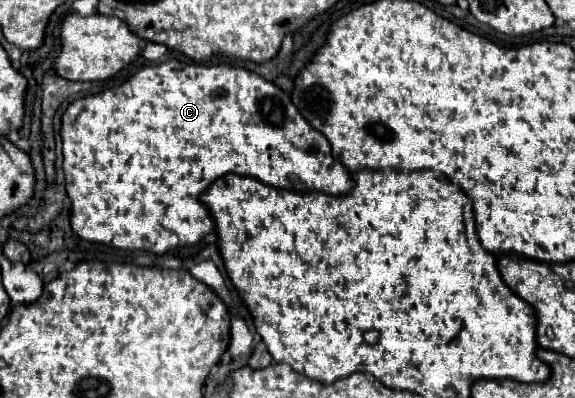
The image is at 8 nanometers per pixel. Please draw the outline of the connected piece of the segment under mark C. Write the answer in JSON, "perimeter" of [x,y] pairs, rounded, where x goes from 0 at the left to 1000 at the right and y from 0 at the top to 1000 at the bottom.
{"perimeter":[[[296,148],[282,163],[257,163],[243,173],[237,188],[230,188],[219,209],[212,209],[205,224],[188,224],[177,234],[167,234],[150,249],[129,254],[115,279],[108,299],[108,384],[111,384],[111,435],[115,435],[115,480],[125,505],[125,575],[136,595],[160,606],[160,611],[184,611],[205,626],[247,626],[261,631],[268,641],[292,636],[306,621],[334,621],[348,611],[365,580],[372,580],[372,550],[358,515],[348,505],[348,485],[355,485],[376,450],[383,450],[393,435],[410,440],[431,440],[442,450],[452,450],[463,465],[501,475],[501,480],[560,480],[570,490],[595,490],[605,485],[616,470],[616,450],[609,445],[609,430],[577,394],[574,359],[560,334],[553,334],[515,274],[504,239],[490,229],[483,214],[463,204],[449,183],[400,168],[400,163],[369,163],[358,168],[351,158],[317,158],[310,148]]]}

